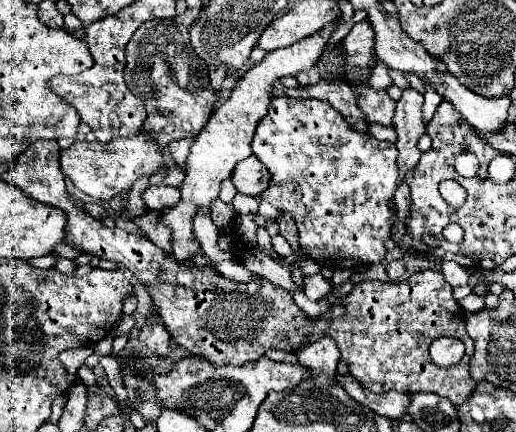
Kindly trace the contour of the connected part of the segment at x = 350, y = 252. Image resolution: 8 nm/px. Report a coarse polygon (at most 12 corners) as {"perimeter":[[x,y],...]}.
{"perimeter":[[273,97],[261,199],[321,267],[385,259],[397,147]]}

